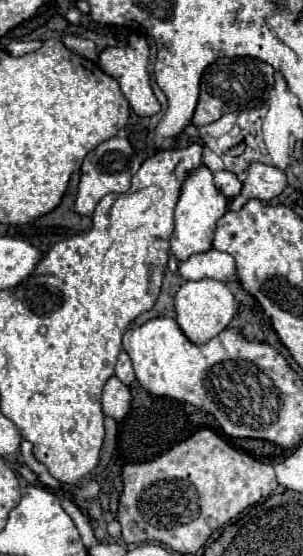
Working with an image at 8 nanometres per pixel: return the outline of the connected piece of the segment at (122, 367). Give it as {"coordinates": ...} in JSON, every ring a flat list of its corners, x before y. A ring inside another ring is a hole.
{"coordinates":[[120,351,118,355,118,363,116,363,116,377,124,383,130,385,134,381,134,369,132,369,132,361,128,357,126,351]]}

